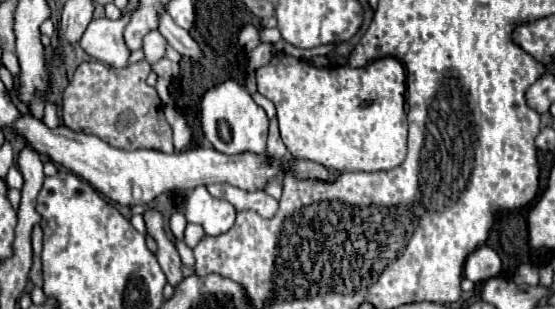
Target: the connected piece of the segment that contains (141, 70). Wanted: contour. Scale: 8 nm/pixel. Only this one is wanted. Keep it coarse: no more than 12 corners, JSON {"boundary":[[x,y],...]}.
{"boundary":[[139,60],[77,66],[63,124],[121,150],[173,152]]}

